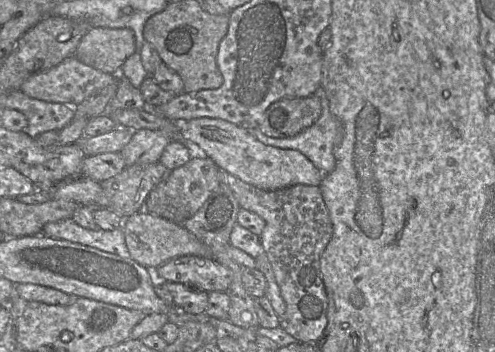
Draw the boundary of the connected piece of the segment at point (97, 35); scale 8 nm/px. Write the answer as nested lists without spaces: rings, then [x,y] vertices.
[[[96,27],[82,37],[74,56],[95,69],[118,75],[123,63],[135,51],[132,29]]]

